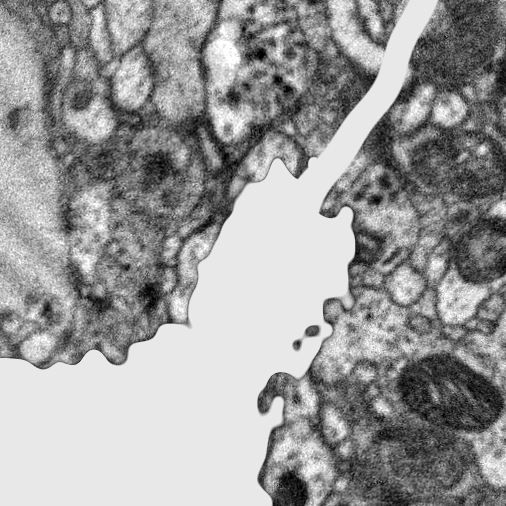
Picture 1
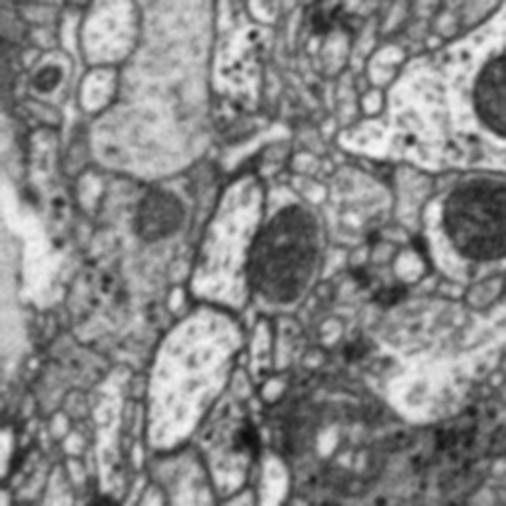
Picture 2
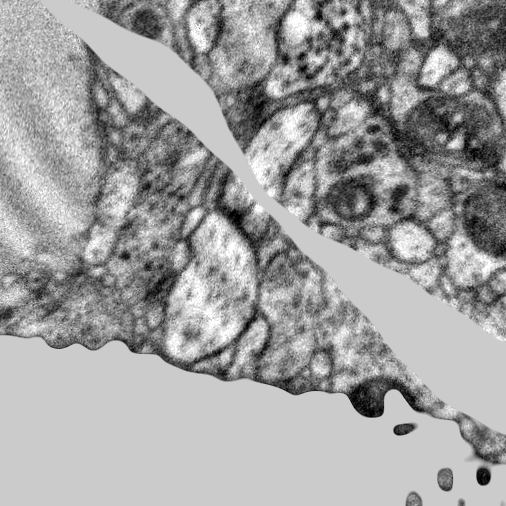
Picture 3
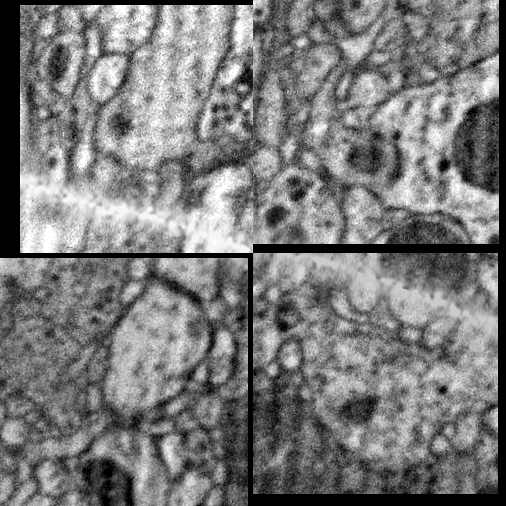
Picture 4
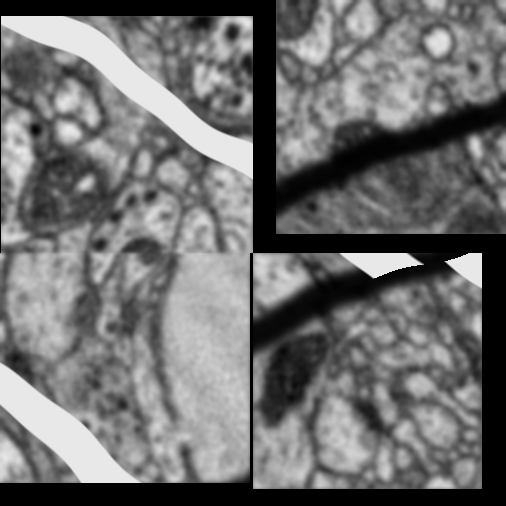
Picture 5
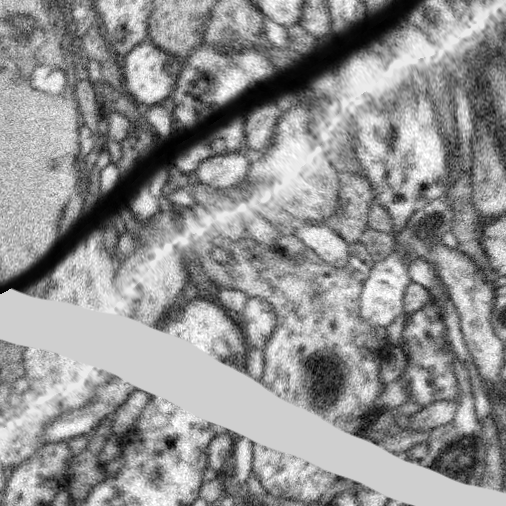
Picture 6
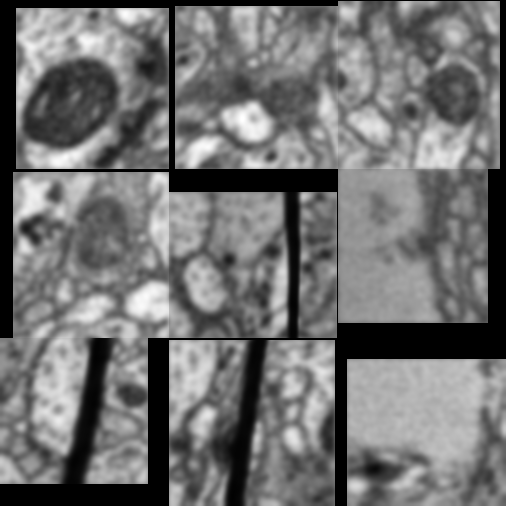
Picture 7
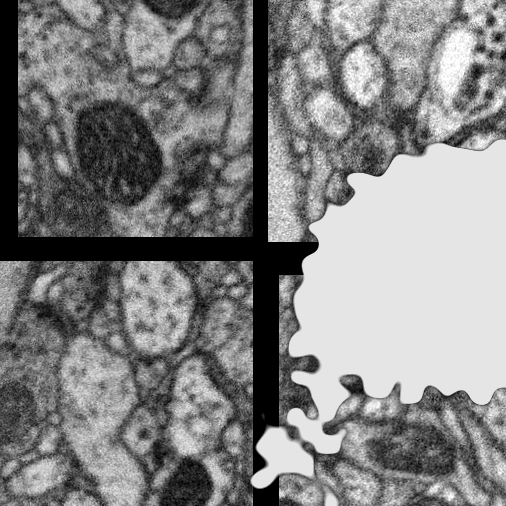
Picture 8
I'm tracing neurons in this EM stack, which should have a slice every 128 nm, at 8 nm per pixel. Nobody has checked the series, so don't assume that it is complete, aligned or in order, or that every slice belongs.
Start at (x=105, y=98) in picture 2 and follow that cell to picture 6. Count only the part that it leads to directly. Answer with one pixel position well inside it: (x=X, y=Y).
(x=148, y=75)

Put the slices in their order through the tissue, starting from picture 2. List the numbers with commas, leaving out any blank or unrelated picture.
2, 4, 5, 3, 1, 8, 7, 6

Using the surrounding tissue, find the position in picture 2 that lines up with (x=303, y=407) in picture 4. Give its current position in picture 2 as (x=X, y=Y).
(x=346, y=391)

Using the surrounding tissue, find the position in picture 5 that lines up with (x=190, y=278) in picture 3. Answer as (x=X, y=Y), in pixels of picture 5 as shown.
(x=290, y=263)

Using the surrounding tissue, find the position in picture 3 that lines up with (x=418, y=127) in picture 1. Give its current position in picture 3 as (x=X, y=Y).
(x=423, y=98)

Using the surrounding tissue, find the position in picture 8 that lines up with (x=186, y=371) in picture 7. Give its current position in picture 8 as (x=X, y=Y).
(x=94, y=382)

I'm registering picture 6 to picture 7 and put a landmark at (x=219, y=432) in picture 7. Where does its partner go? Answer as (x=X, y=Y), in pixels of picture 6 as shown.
(x=120, y=418)

